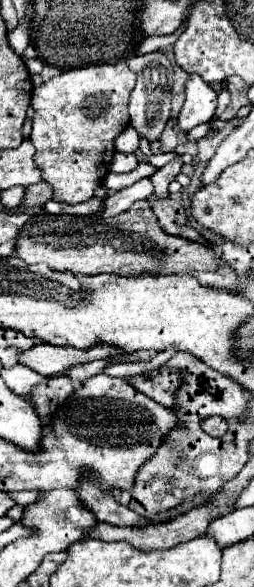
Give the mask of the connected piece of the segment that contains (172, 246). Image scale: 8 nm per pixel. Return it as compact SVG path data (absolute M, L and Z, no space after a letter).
M148 199L136 201L118 217L72 217L72 215L34 215L26 221L16 241L16 257L26 263L46 263L52 271L74 275L192 275L206 287L232 291L236 277L228 263L214 255L210 245L200 245L182 237L168 235L158 227L158 219Z

